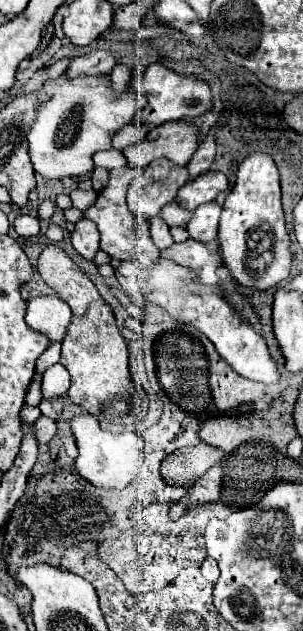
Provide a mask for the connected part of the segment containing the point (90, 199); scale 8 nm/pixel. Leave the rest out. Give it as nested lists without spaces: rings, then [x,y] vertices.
[[[77,188],[77,190],[73,190],[69,196],[71,196],[75,208],[87,210],[89,206],[93,206],[93,202],[95,202],[95,198],[97,198],[97,192],[95,192],[95,190],[85,192],[85,190],[79,190],[79,188]]]

